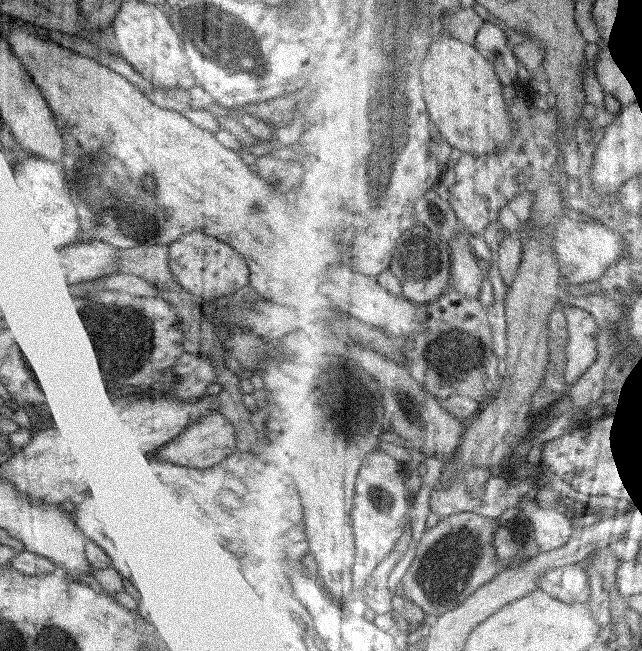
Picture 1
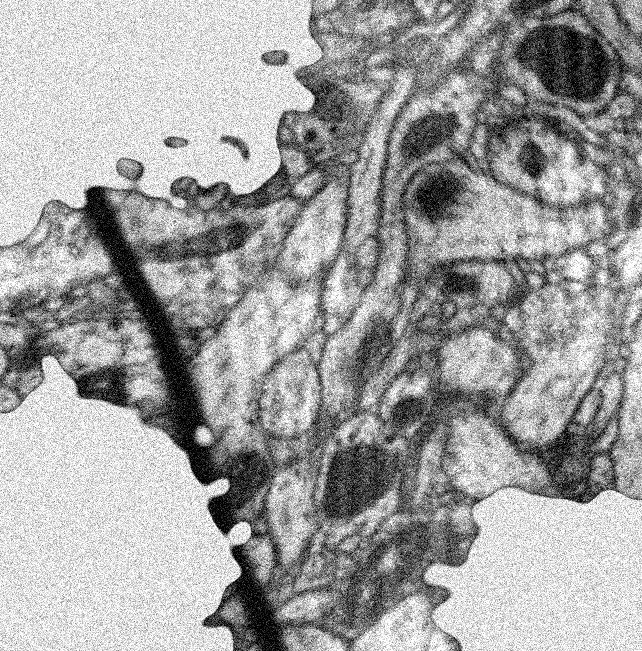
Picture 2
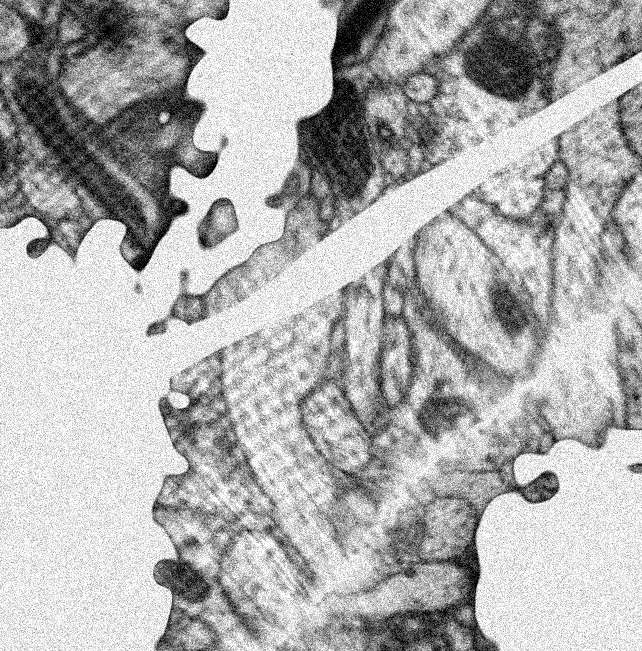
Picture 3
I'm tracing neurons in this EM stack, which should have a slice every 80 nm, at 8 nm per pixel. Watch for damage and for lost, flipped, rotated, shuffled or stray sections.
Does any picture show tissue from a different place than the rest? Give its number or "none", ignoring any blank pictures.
none

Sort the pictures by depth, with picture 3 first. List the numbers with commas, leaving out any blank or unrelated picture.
3, 1, 2

